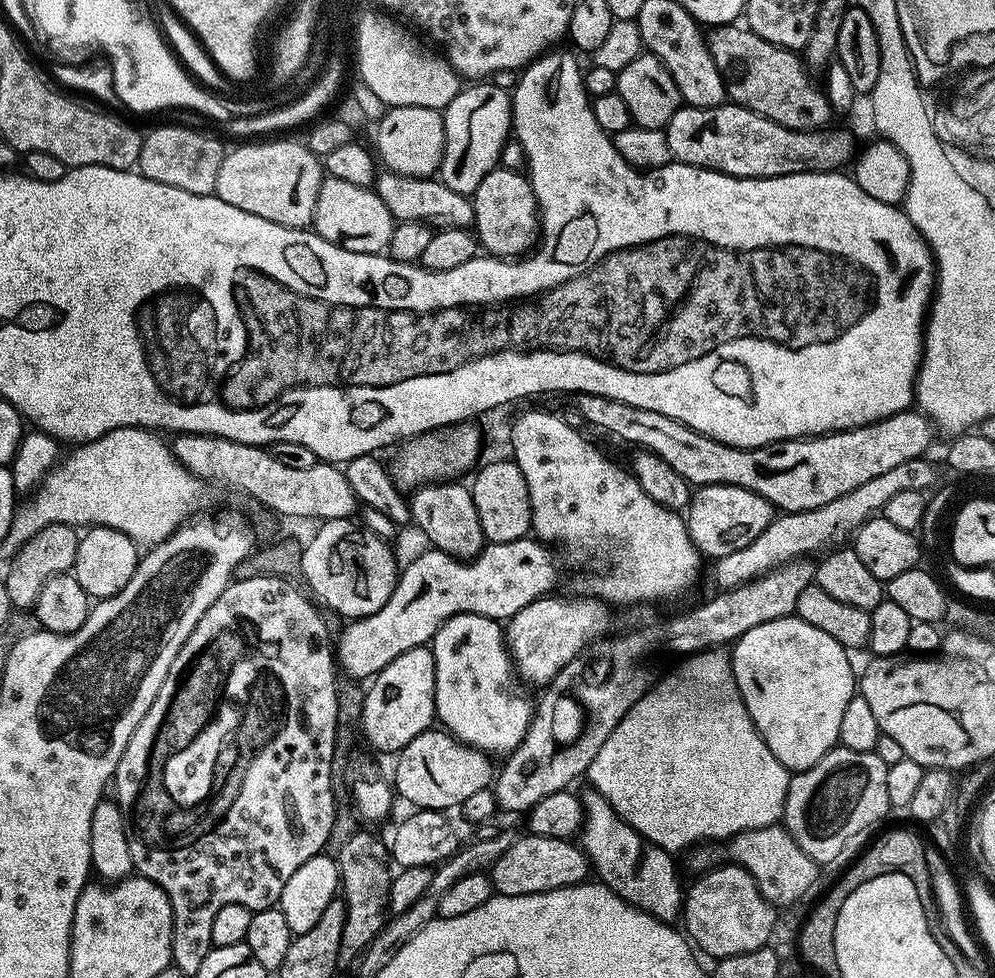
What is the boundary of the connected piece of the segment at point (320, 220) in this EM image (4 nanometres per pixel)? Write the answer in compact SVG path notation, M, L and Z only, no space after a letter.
M325 175L320 182L311 227L316 235L326 238L326 242L334 242L342 250L380 254L388 247L394 221L390 210L386 210L386 202L371 187Z

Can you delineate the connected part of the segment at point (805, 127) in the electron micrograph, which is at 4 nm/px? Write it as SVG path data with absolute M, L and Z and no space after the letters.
M733 22L717 24L709 27L706 32L710 58L718 66L718 74L722 74L722 82L728 91L728 100L733 104L740 104L746 110L754 110L754 114L762 114L774 122L799 132L814 132L824 130L834 118L831 102L828 101L825 89L812 81L813 73L806 67L805 61L797 53L788 48L774 46L774 42L766 42L766 38L758 38L746 26Z

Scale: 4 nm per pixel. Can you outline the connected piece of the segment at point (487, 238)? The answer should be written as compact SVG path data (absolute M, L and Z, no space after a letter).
M494 167L482 182L478 182L471 197L474 210L474 235L487 255L501 258L520 258L537 247L542 236L541 205L536 202L532 183L523 171Z

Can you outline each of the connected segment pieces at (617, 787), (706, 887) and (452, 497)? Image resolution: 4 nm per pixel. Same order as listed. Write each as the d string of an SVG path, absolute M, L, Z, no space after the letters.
M723 647L697 652L673 676L644 697L614 726L586 773L591 787L642 838L673 854L695 849L703 840L727 842L739 832L780 824L790 773L758 734L736 685L732 657Z
M724 862L721 868L711 868L705 876L687 885L684 893L682 925L687 939L711 958L746 954L765 947L776 928L777 909L762 898L745 868L731 862Z
M464 482L424 484L410 496L410 520L420 527L420 532L431 547L450 554L459 560L472 560L486 543L482 534L482 524L478 522L478 512L474 510L472 489Z

